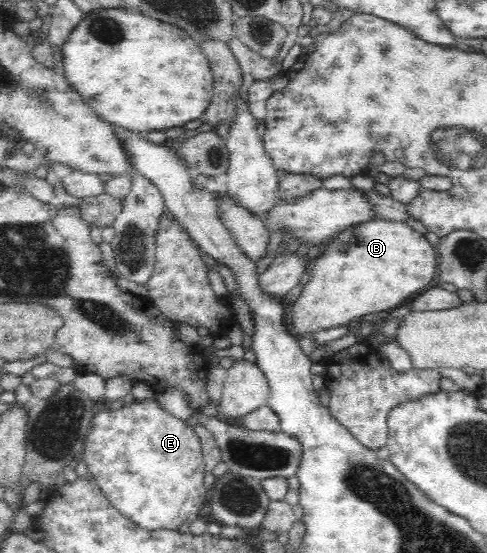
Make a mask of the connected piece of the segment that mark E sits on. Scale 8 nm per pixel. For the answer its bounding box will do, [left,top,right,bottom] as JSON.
[78,399,209,531]

